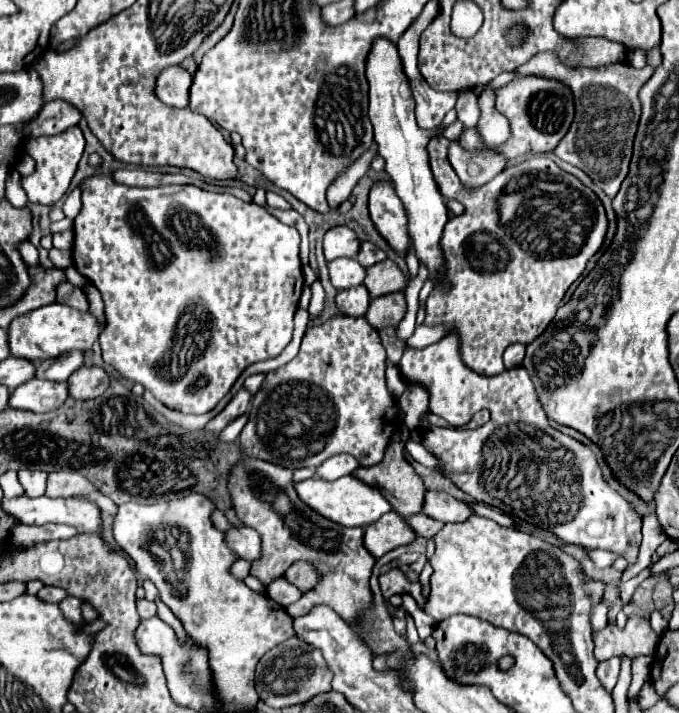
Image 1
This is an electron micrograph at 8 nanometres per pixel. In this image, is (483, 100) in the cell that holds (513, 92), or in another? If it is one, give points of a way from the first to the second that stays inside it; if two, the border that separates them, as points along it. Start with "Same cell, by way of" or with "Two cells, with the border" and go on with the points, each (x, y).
Two cells, with the border (476, 126), (478, 135), (480, 135), (482, 141), (488, 147), (501, 147), (510, 138), (510, 122), (496, 109), (495, 90)

